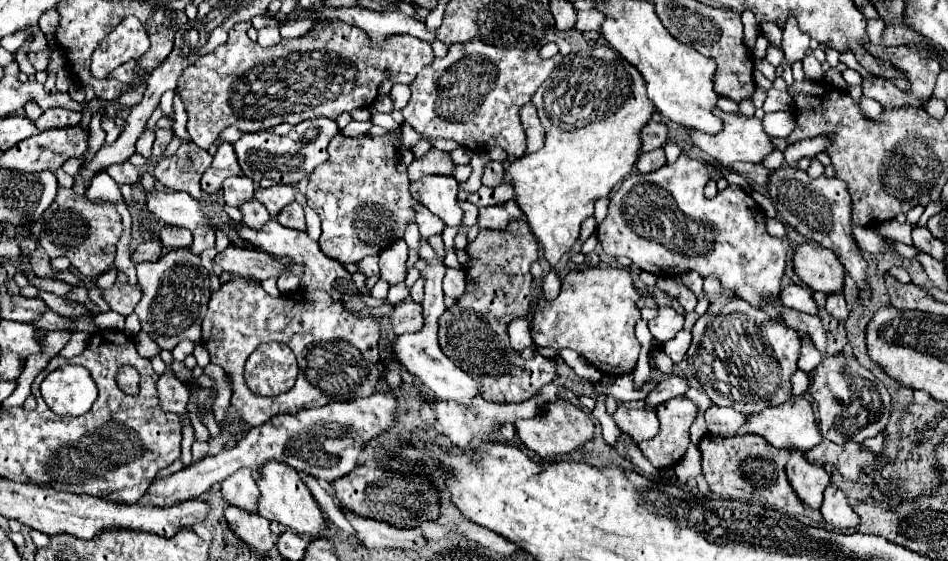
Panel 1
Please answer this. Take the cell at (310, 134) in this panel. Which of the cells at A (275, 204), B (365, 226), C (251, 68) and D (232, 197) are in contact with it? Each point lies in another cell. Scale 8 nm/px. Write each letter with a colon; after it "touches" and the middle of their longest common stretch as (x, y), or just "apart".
A: touches (283, 183)
B: touches (328, 155)
C: touches (315, 118)
D: touches (248, 177)

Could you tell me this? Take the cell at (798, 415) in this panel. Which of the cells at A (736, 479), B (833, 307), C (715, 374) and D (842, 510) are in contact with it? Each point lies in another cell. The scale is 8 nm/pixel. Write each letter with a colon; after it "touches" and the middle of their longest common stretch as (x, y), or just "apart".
A: touches (765, 440)
B: apart
C: touches (769, 406)
D: apart

